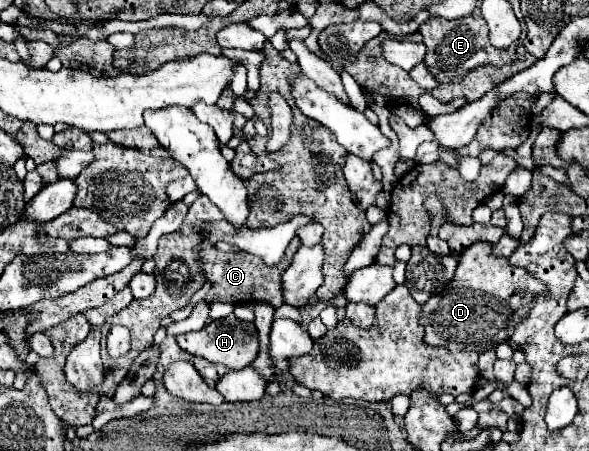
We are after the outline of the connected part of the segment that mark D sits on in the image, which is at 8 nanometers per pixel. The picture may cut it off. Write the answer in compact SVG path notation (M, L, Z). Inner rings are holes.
M474 243L458 259L458 269L450 285L422 305L420 323L426 327L426 343L446 345L450 351L486 351L510 339L518 321L530 313L534 297L546 293L546 285L530 277L526 269L512 267L508 259L494 257L490 243Z

